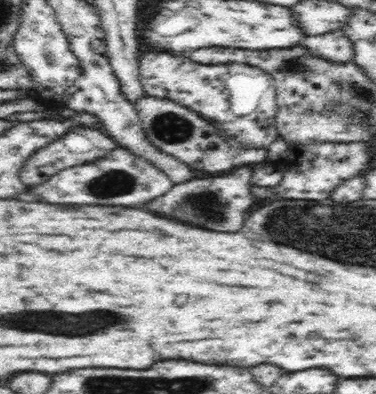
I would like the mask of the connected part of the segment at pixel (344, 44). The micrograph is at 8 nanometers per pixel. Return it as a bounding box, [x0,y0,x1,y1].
[301,30,354,63]

